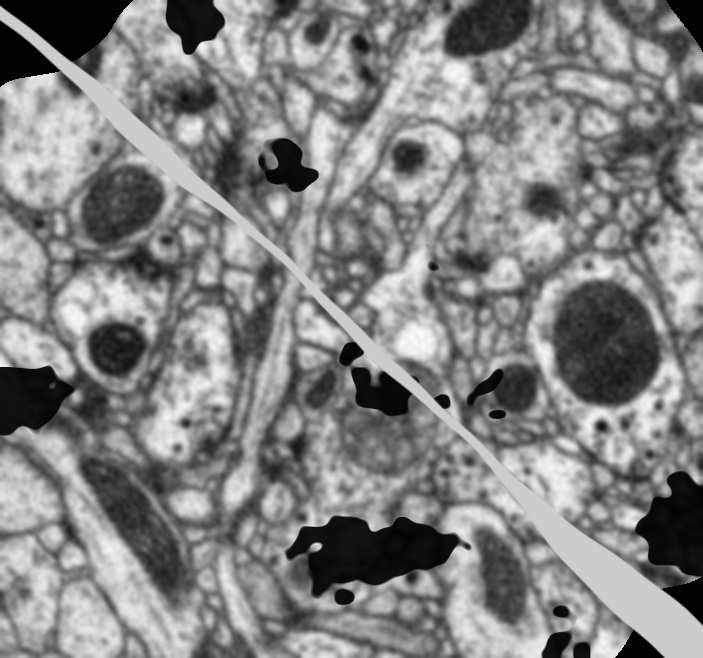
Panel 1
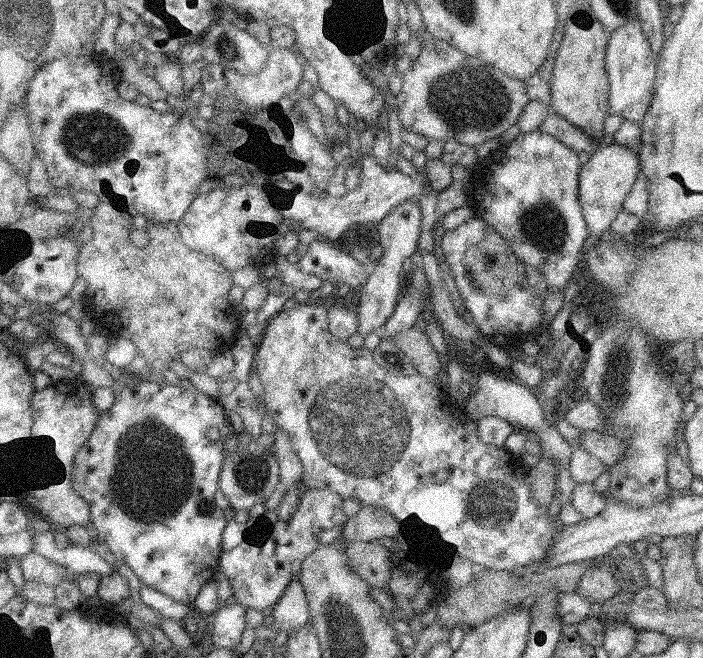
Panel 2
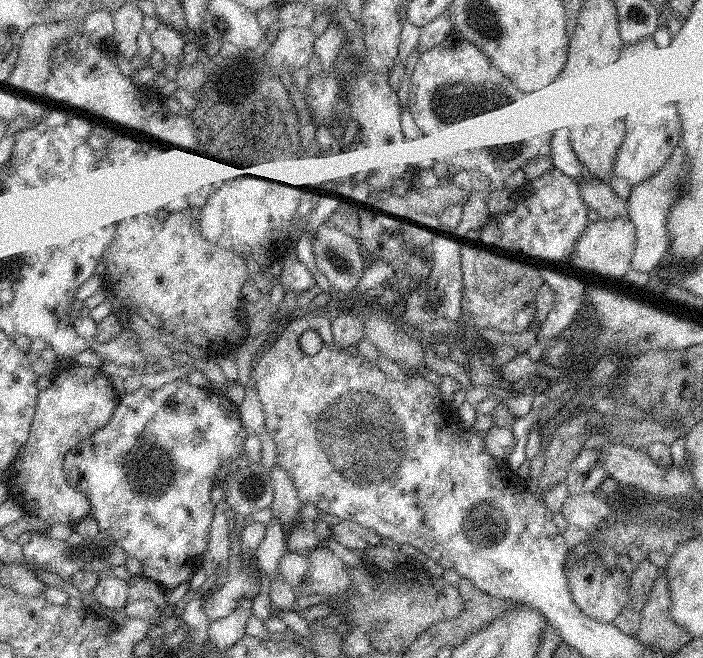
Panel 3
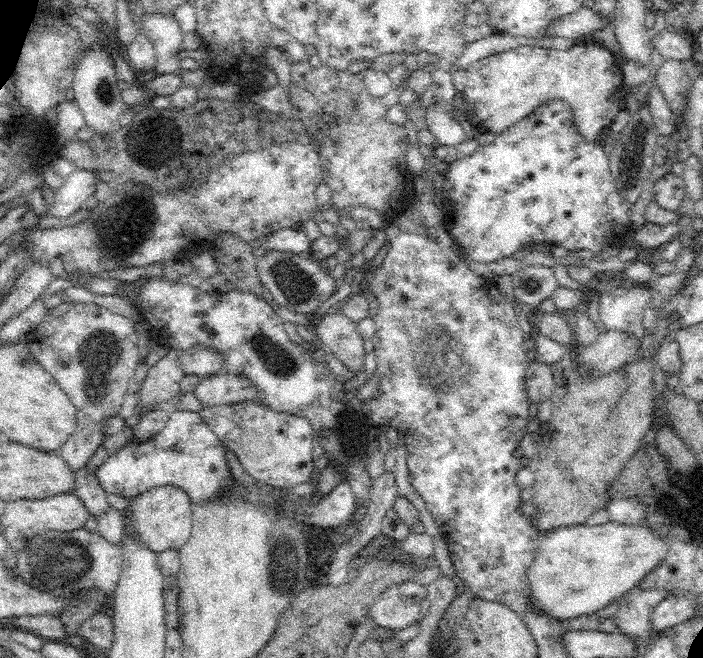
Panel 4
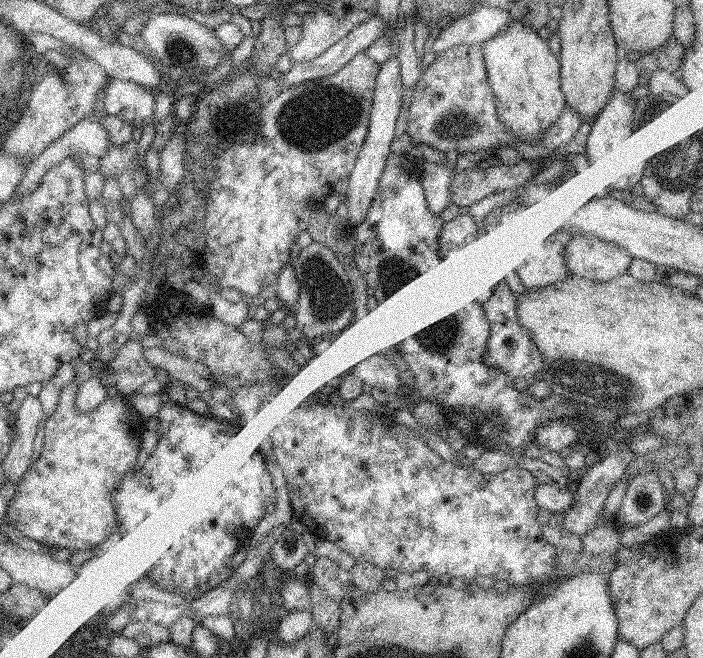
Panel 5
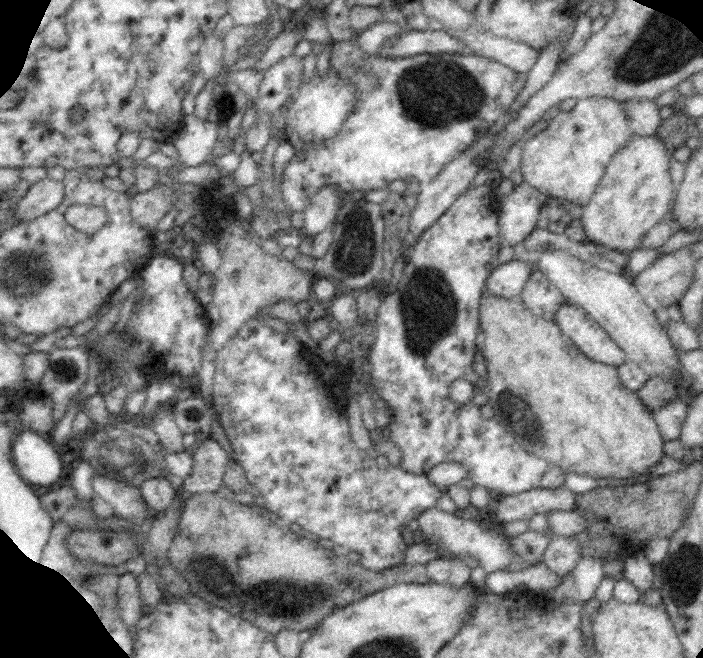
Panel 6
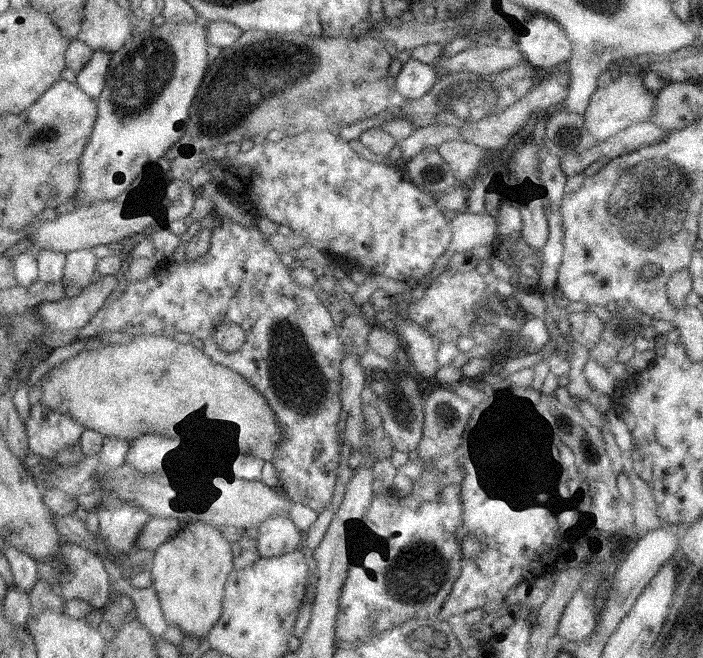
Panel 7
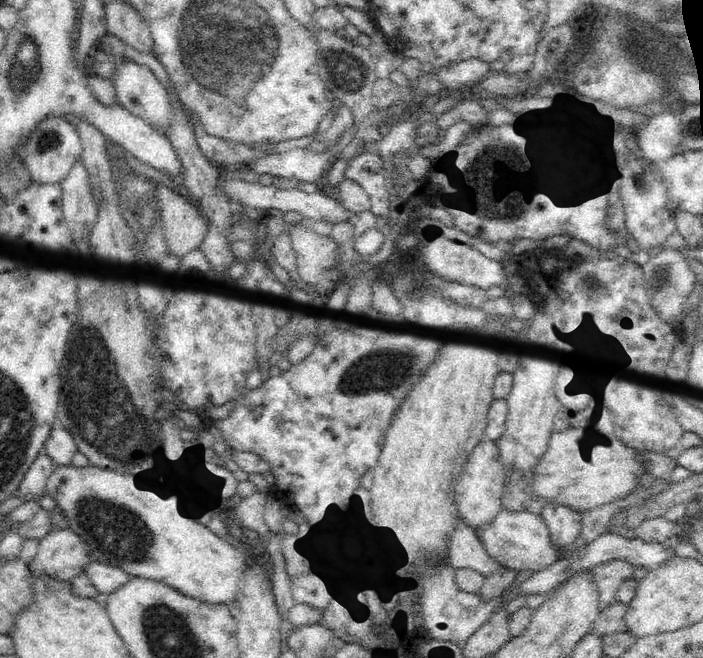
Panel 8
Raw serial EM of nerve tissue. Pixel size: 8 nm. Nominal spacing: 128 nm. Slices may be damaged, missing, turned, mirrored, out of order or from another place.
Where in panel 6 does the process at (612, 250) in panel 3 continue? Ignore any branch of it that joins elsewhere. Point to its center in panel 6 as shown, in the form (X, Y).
(591, 339)

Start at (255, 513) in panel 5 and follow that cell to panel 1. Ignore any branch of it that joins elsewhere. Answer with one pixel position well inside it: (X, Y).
(597, 338)

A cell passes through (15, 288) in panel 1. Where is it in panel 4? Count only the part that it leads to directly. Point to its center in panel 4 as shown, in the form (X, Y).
(11, 471)

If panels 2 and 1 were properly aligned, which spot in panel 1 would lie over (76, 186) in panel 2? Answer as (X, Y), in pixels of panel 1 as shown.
(527, 52)

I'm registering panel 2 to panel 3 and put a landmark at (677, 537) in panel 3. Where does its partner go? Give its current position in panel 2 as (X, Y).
(687, 515)

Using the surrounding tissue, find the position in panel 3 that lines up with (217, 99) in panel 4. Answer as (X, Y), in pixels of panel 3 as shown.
(170, 123)

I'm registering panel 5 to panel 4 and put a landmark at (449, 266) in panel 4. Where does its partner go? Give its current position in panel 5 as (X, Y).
(289, 457)

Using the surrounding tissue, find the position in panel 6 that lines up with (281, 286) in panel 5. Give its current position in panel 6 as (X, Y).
(324, 225)

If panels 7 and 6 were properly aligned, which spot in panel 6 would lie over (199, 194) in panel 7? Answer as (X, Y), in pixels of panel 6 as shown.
(404, 526)

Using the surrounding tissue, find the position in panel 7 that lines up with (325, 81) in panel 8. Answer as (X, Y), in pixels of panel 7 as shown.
(616, 304)

